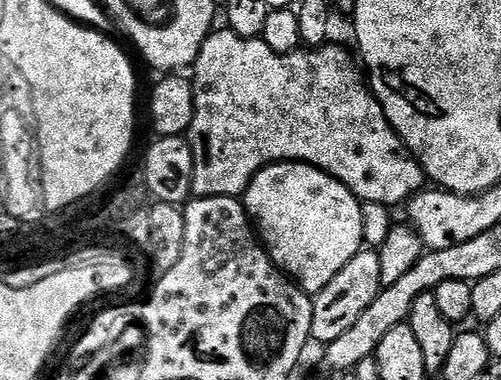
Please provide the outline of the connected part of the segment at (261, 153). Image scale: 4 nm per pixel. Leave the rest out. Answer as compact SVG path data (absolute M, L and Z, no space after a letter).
M214 31L202 43L202 51L198 55L195 65L190 70L190 80L194 91L194 107L196 117L192 121L192 128L188 130L186 138L193 149L193 185L192 192L196 197L234 197L239 198L250 187L254 175L268 165L279 165L281 161L295 161L301 165L312 165L338 179L361 202L372 205L400 205L412 200L417 193L425 188L426 178L424 169L417 163L411 151L404 145L404 140L394 131L394 127L386 119L380 101L371 88L366 84L365 74L361 66L340 45L329 43L319 47L304 47L290 53L275 53L263 39L255 37L239 37L231 31Z

